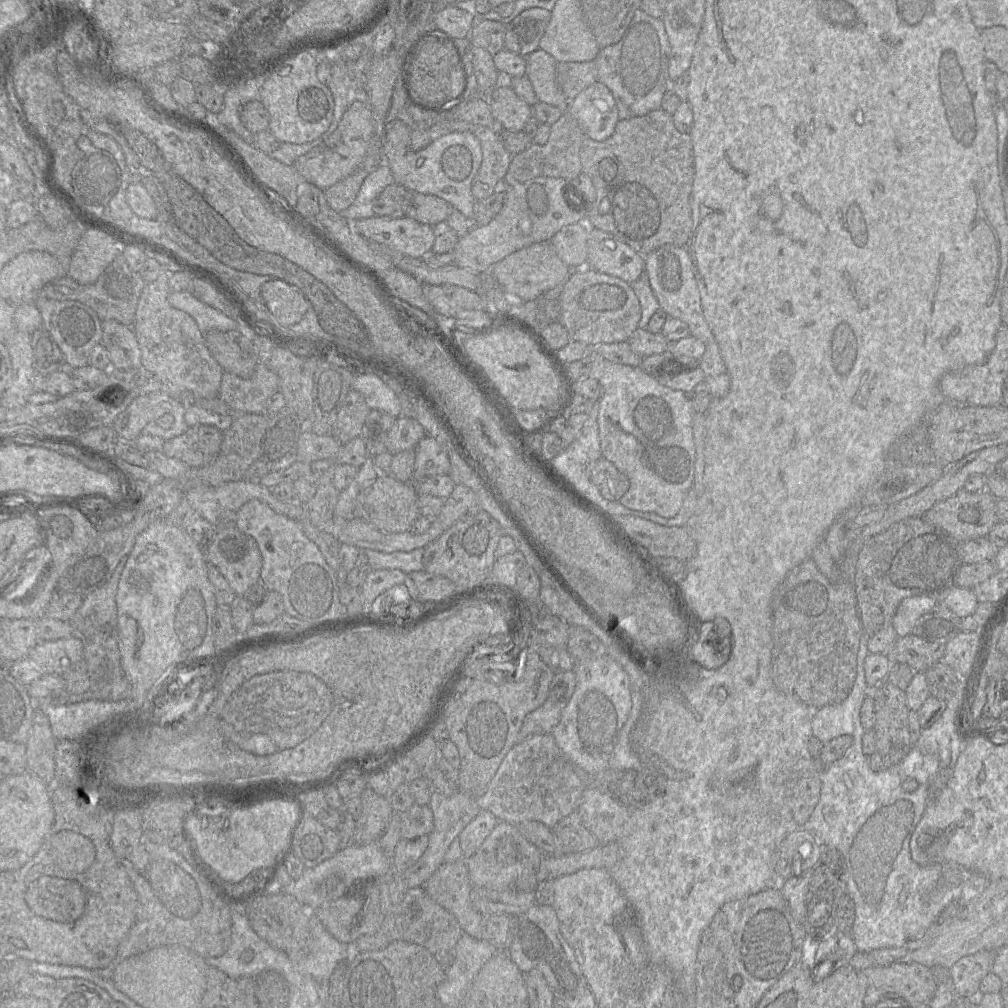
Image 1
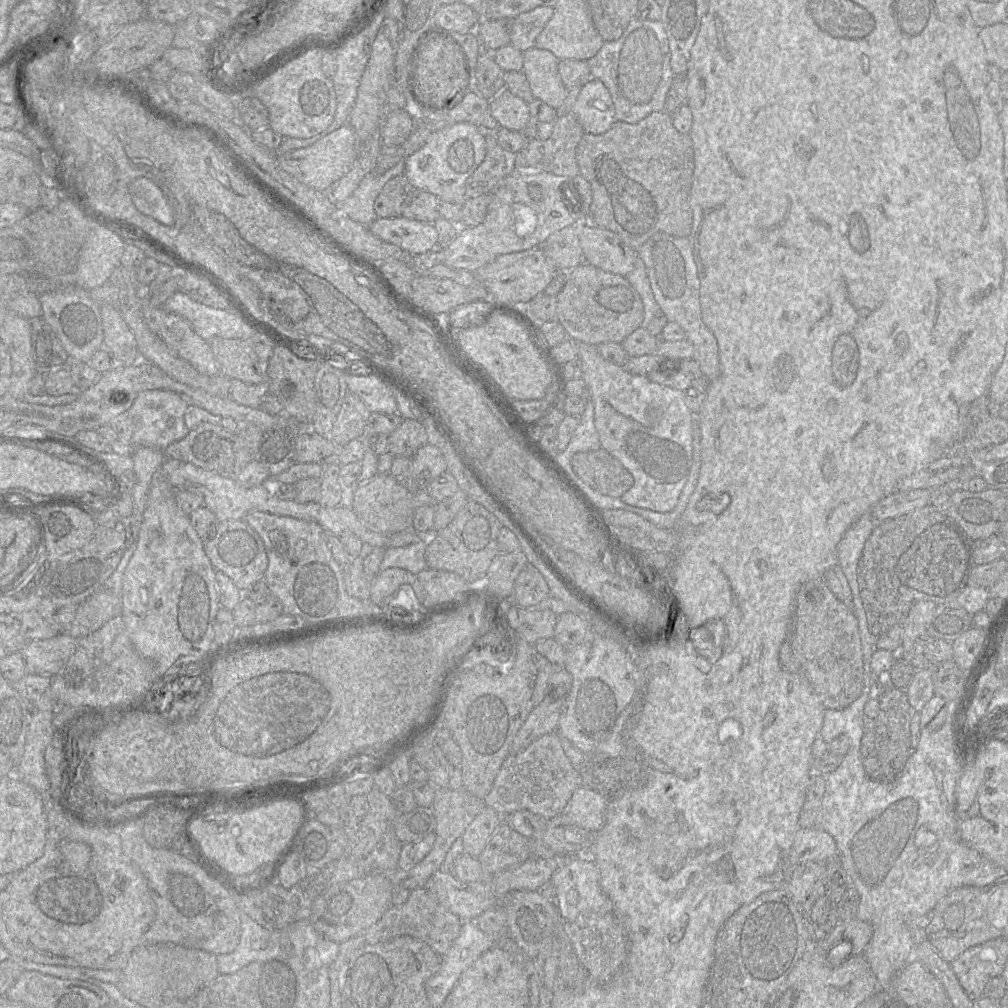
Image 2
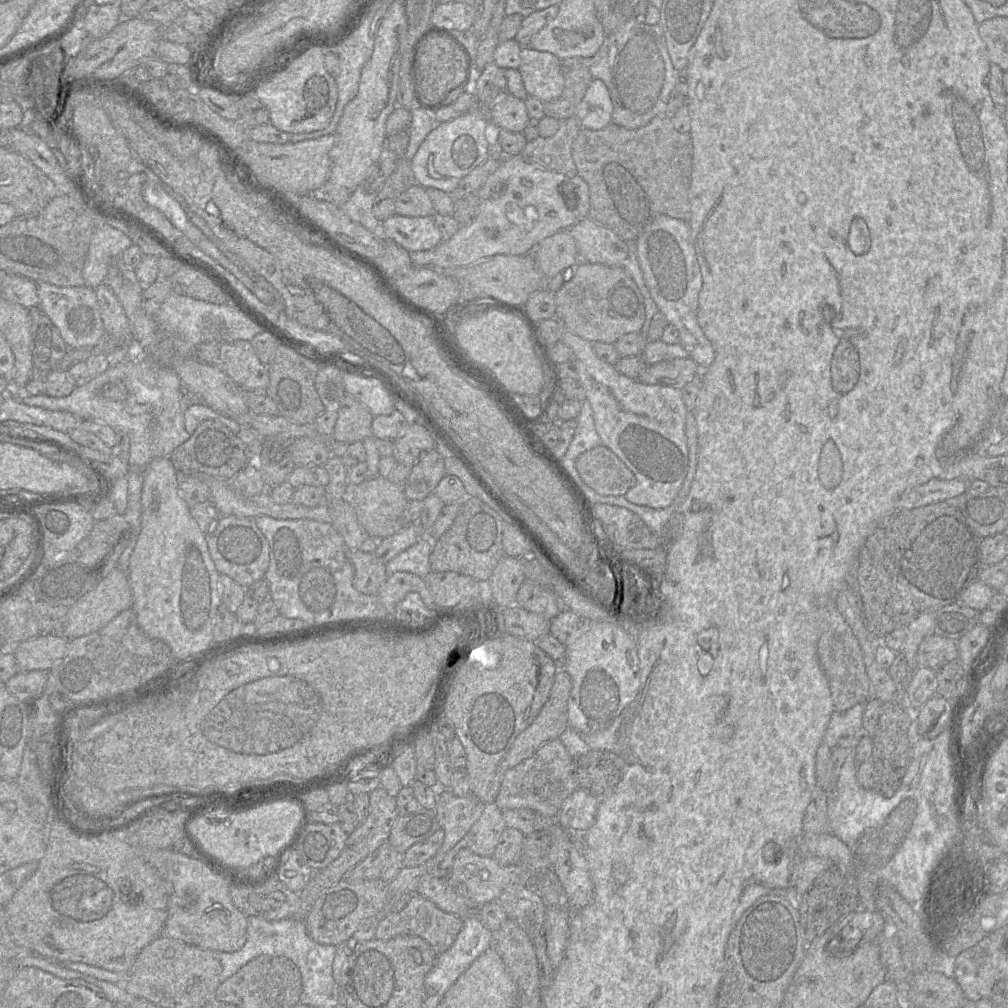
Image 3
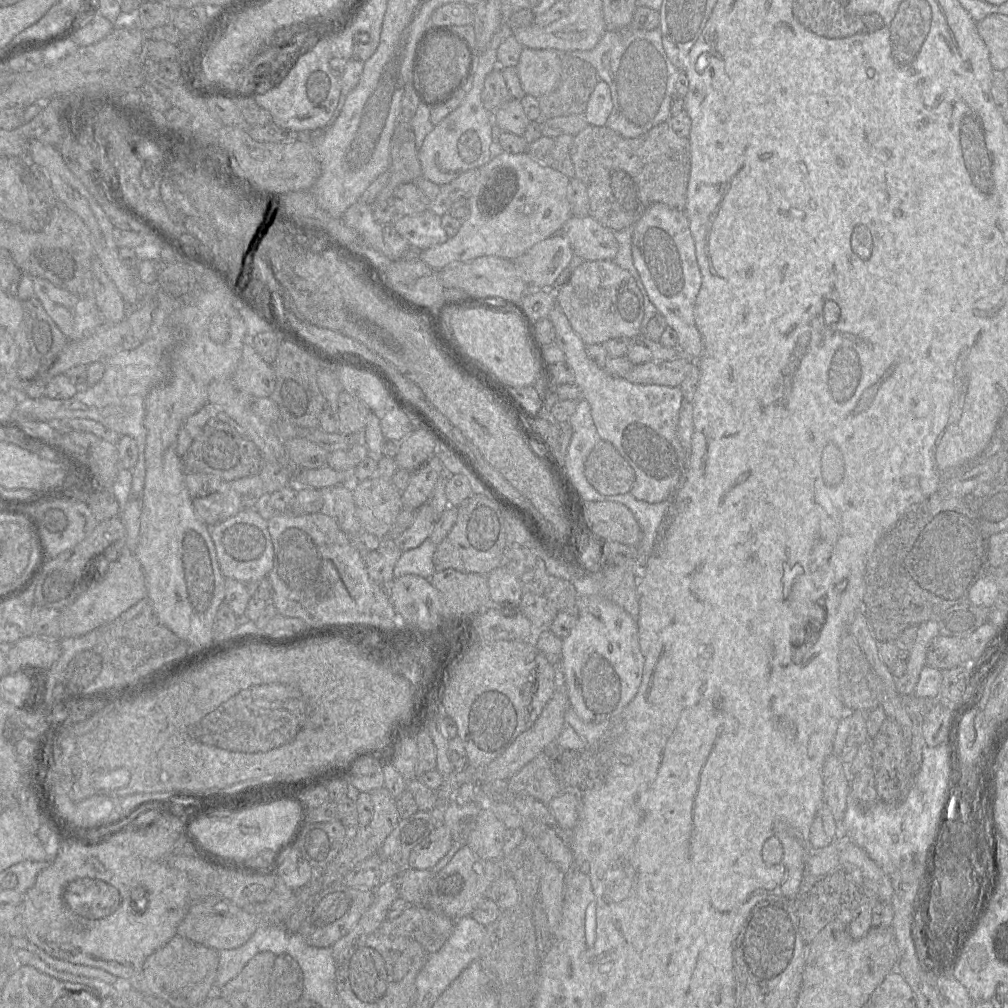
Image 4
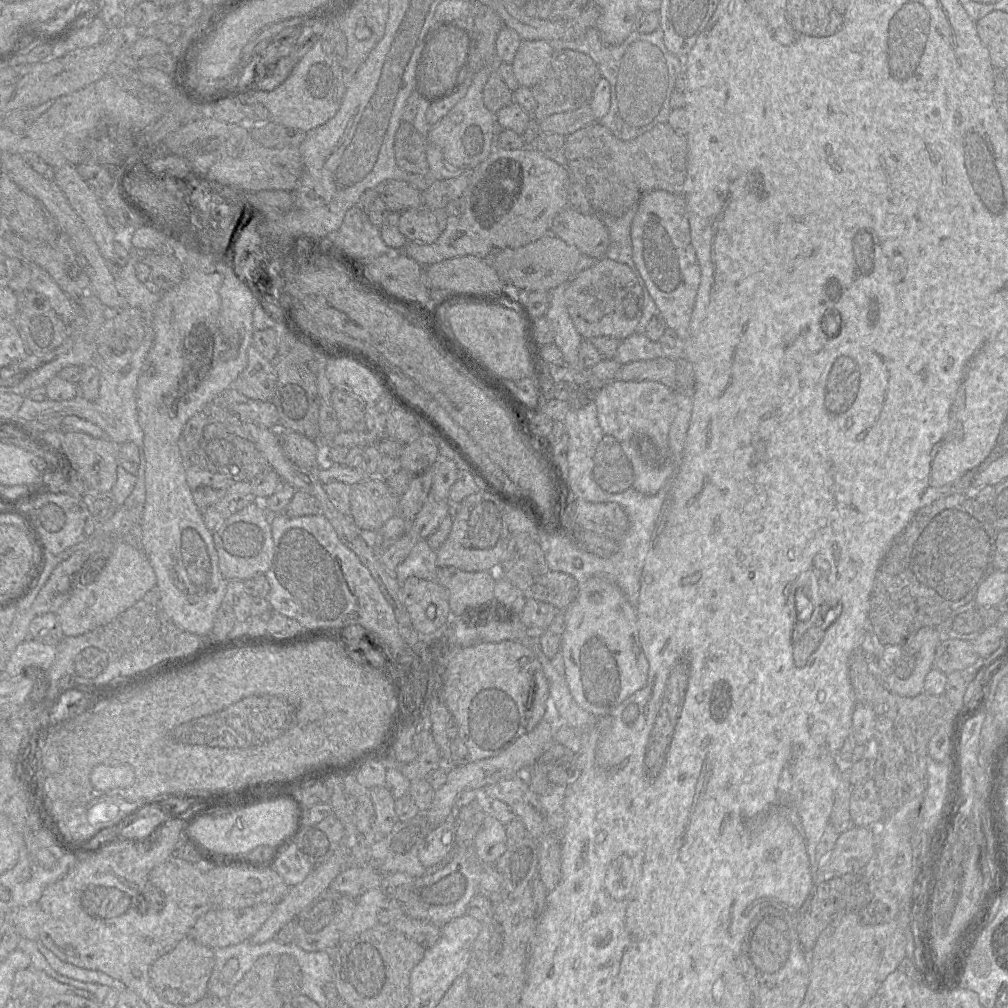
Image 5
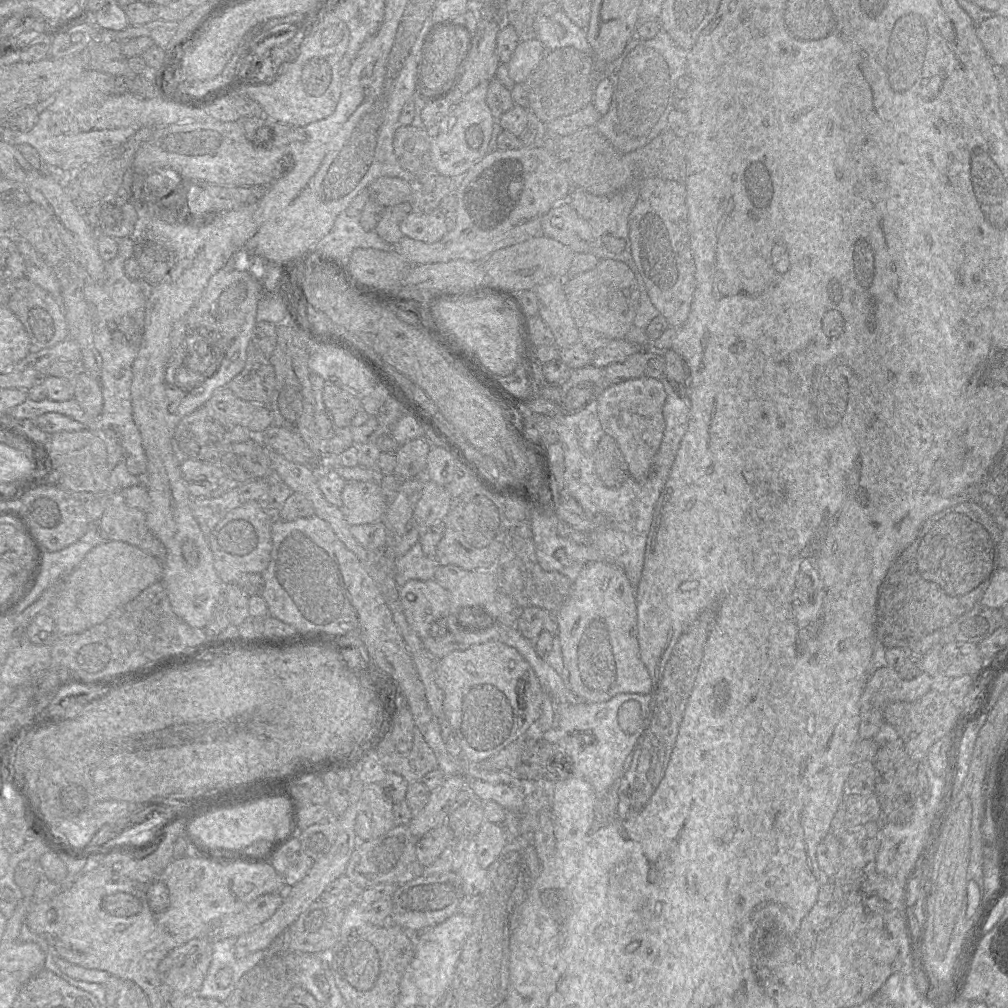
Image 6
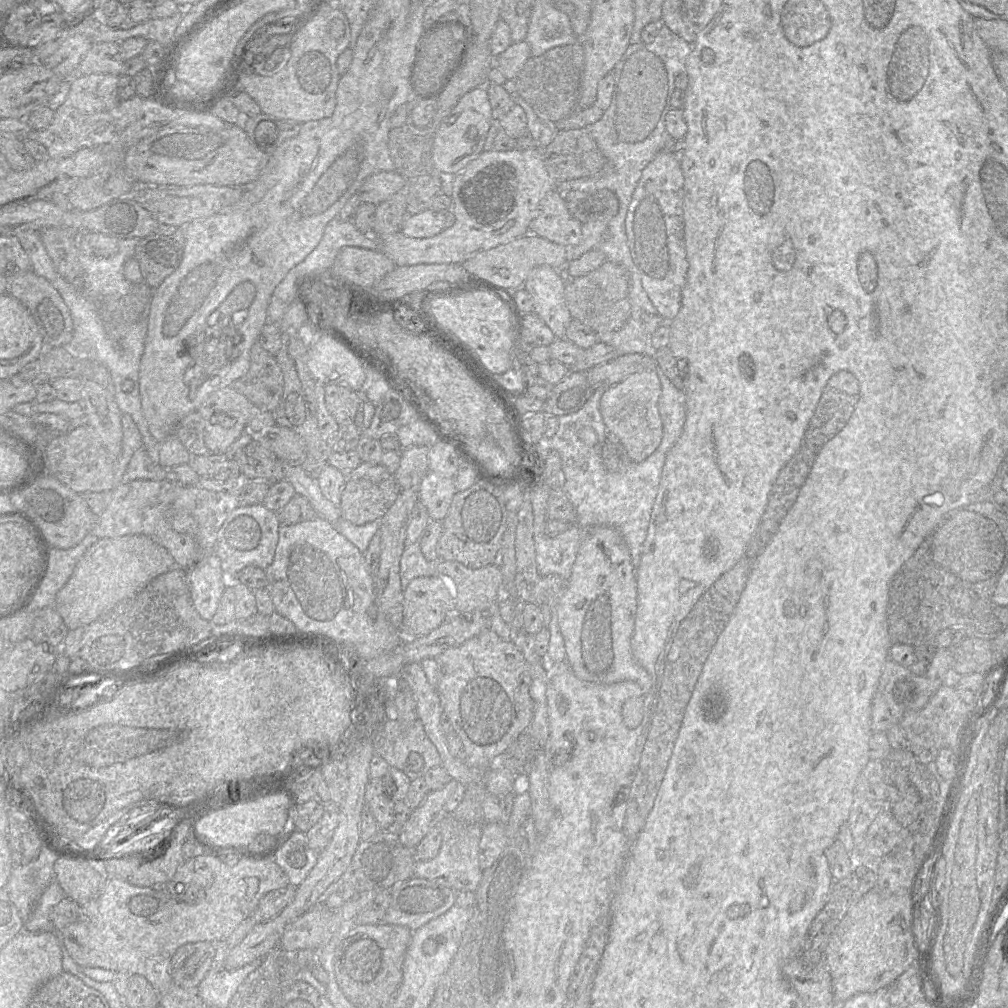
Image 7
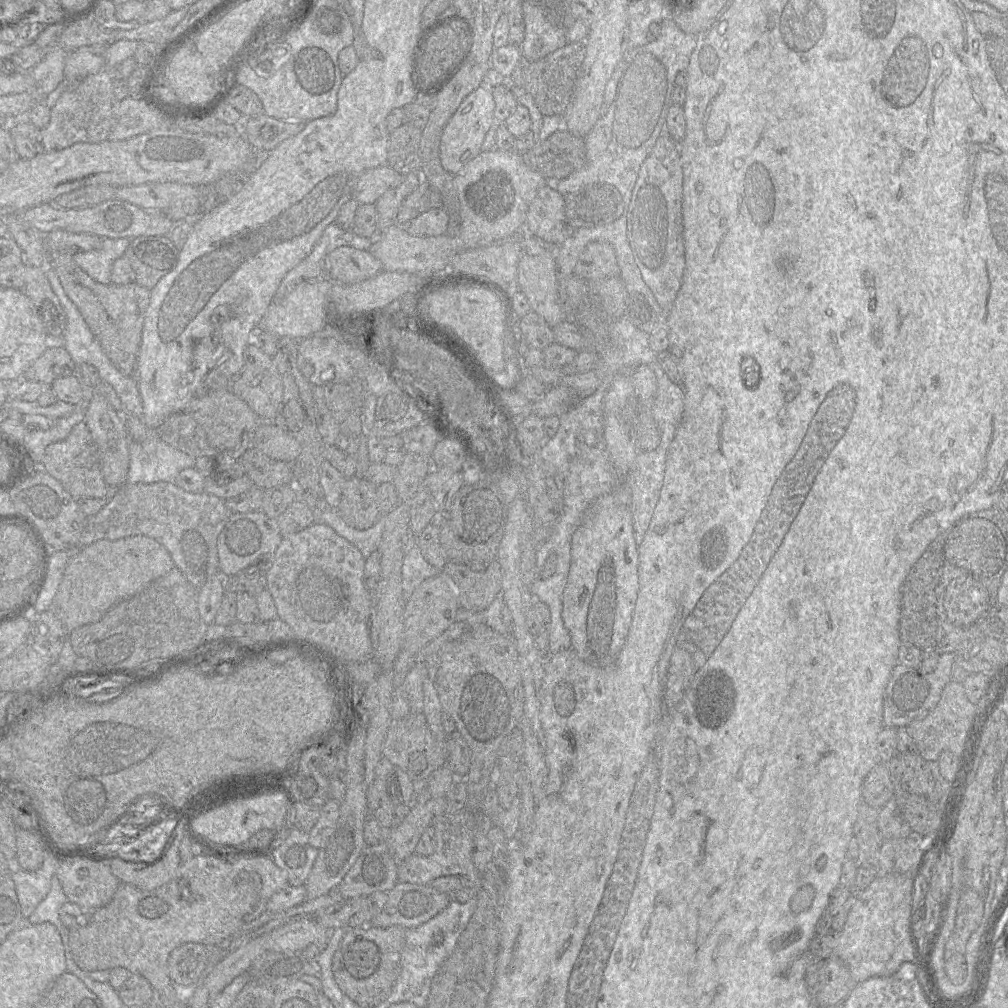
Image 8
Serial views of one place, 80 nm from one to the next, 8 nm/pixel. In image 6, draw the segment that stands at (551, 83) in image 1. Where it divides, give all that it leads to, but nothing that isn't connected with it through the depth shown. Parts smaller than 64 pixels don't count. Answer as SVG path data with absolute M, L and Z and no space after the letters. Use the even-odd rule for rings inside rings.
M536 38L521 39L507 63L509 77L522 84L539 64L546 49Z

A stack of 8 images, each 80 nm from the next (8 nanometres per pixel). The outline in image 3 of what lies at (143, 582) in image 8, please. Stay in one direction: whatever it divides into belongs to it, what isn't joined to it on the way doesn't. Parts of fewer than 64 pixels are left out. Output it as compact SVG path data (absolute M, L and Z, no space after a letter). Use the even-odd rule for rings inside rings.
M119 567L113 568L99 584L84 594L68 608L62 635L67 639L91 634L110 622L120 612L130 608L132 595L127 573Z

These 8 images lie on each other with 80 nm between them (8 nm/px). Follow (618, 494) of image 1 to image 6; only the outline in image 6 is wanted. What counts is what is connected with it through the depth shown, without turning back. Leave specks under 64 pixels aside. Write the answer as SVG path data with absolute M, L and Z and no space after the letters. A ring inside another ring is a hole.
M604 434L594 453L595 471L609 488L621 486L629 477L629 468L616 441Z

